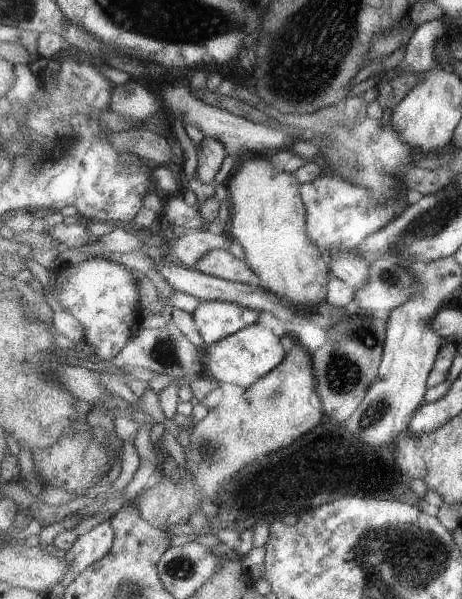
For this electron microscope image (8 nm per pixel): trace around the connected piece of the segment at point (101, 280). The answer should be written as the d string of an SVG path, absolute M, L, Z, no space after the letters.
M89 257L78 264L62 268L57 289L61 293L60 302L80 320L85 327L87 344L96 349L95 360L112 362L130 344L138 331L142 329L144 309L140 300L140 281L126 264L100 257Z

